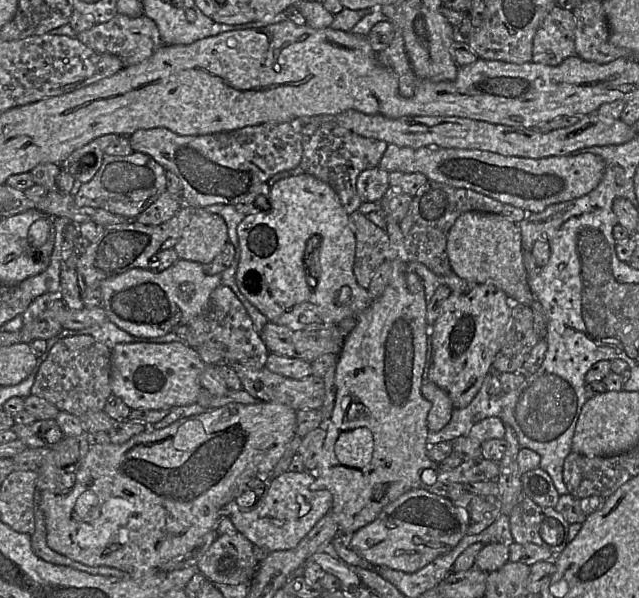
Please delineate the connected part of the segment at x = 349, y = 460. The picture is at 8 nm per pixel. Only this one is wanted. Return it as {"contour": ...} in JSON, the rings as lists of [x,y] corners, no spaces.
{"contour":[[[366,427],[340,432],[334,452],[338,461],[347,467],[362,468],[368,465],[373,454],[373,436]]]}

